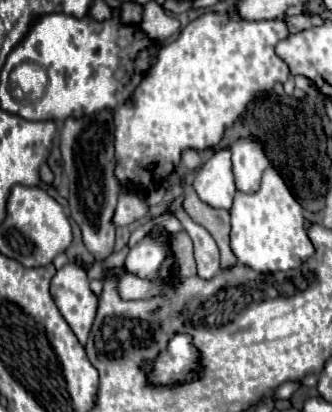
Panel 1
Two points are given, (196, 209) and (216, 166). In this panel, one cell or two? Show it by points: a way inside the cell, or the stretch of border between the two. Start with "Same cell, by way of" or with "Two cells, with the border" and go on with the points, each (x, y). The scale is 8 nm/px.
Two cells, with the border (191, 190), (196, 192), (203, 203), (207, 203), (207, 205), (215, 209), (225, 209), (225, 211), (230, 212)

